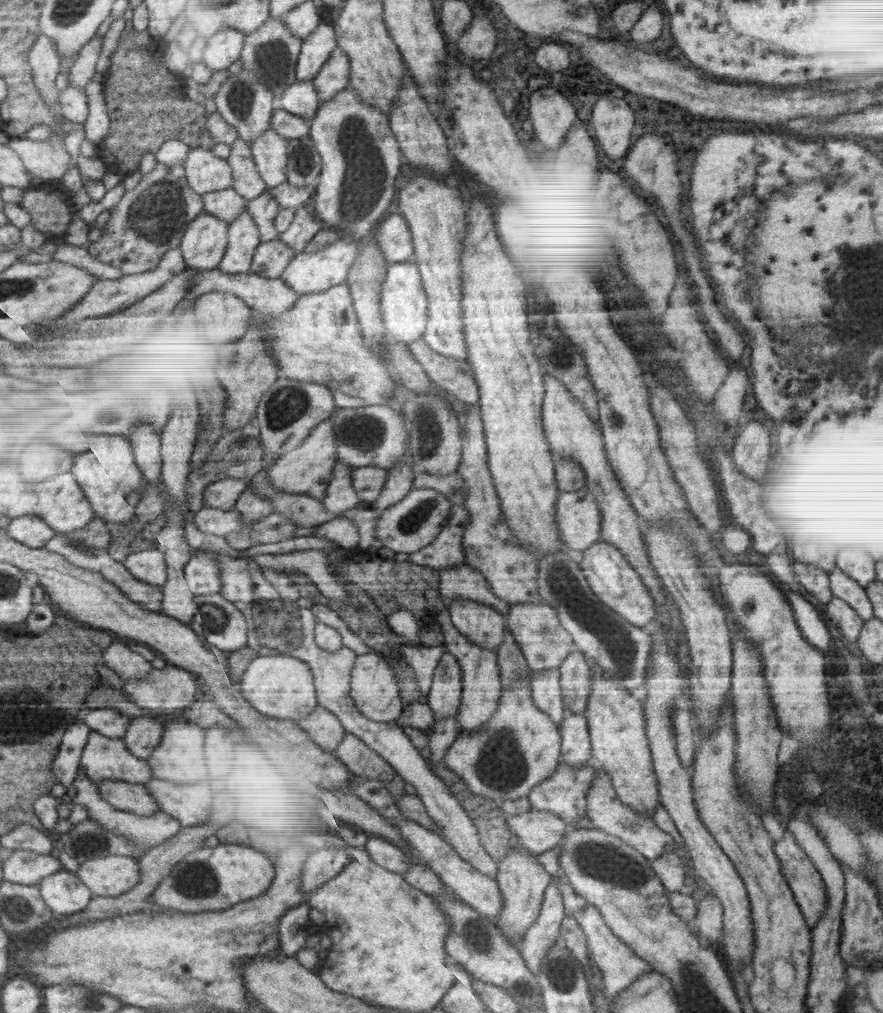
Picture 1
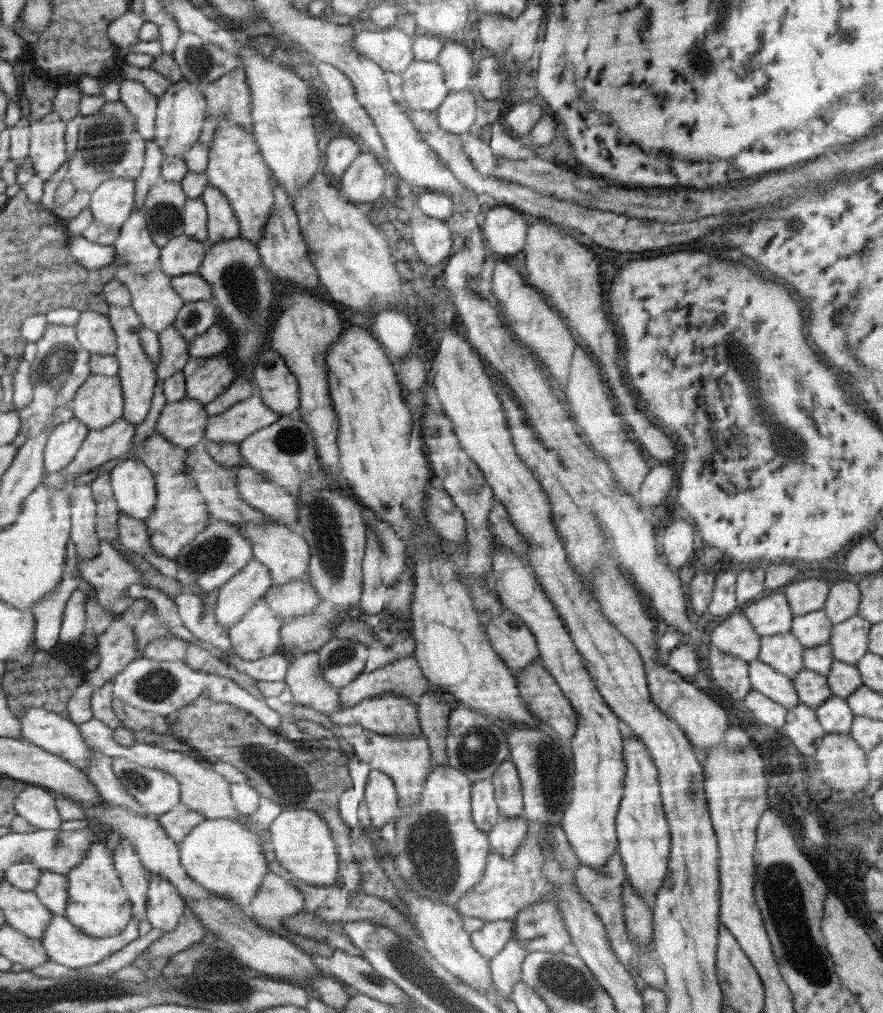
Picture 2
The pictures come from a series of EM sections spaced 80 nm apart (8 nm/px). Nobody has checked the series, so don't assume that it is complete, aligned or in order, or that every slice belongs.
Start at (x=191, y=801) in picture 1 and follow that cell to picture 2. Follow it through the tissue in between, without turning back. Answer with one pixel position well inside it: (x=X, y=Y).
(x=68, y=946)

